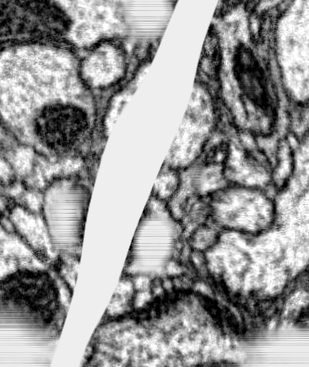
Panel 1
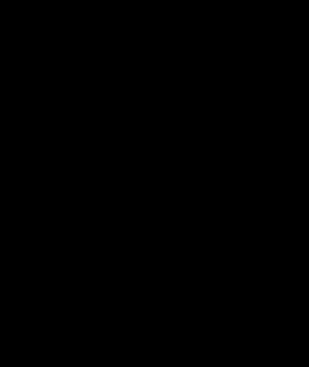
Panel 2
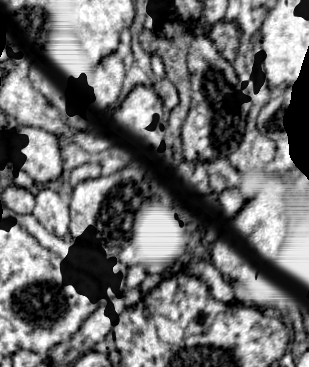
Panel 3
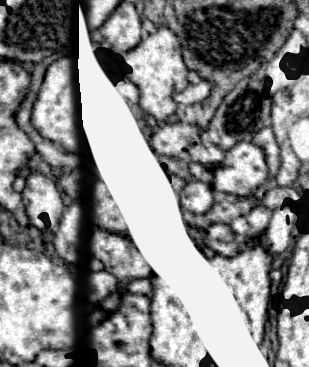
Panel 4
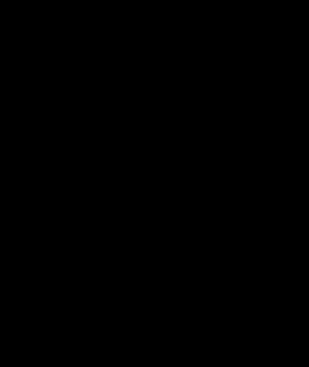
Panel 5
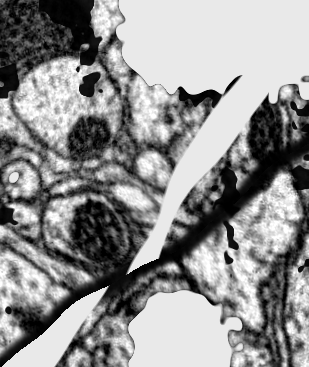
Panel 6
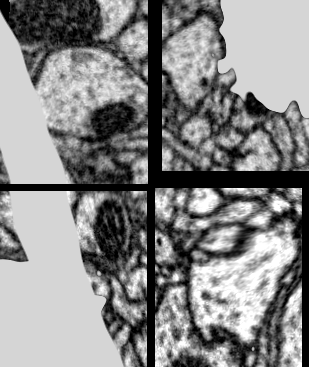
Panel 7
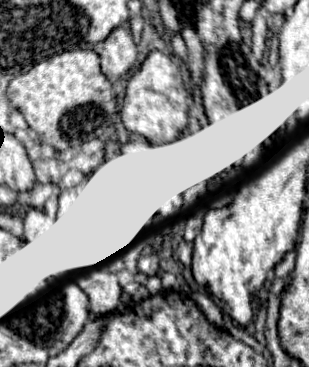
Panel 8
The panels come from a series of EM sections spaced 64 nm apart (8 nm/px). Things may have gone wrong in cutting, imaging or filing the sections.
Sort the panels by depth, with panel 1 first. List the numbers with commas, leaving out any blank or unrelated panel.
1, 8, 3, 6, 7, 4

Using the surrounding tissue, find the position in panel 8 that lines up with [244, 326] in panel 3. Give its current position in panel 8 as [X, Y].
[234, 351]

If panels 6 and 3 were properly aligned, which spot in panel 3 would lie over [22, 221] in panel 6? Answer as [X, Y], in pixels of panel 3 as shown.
[50, 211]

